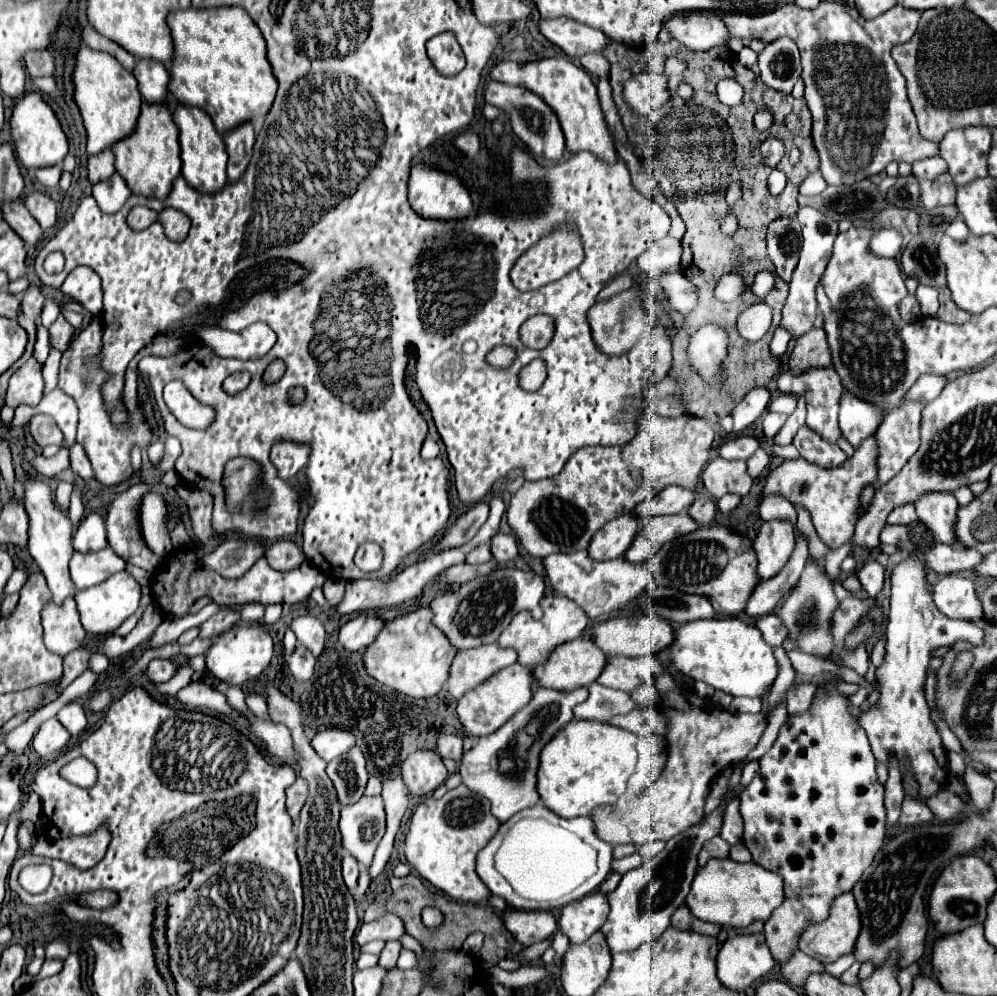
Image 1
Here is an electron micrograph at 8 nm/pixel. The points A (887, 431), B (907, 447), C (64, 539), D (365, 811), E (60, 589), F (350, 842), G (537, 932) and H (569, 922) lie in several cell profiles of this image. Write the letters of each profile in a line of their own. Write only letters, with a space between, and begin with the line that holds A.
A B
C E
D F
G
H

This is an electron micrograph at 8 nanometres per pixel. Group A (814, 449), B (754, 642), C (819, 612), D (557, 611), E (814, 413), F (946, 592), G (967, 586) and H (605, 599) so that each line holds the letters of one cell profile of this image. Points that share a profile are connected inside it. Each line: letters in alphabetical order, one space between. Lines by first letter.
A
B
C
D
E
F G
H

